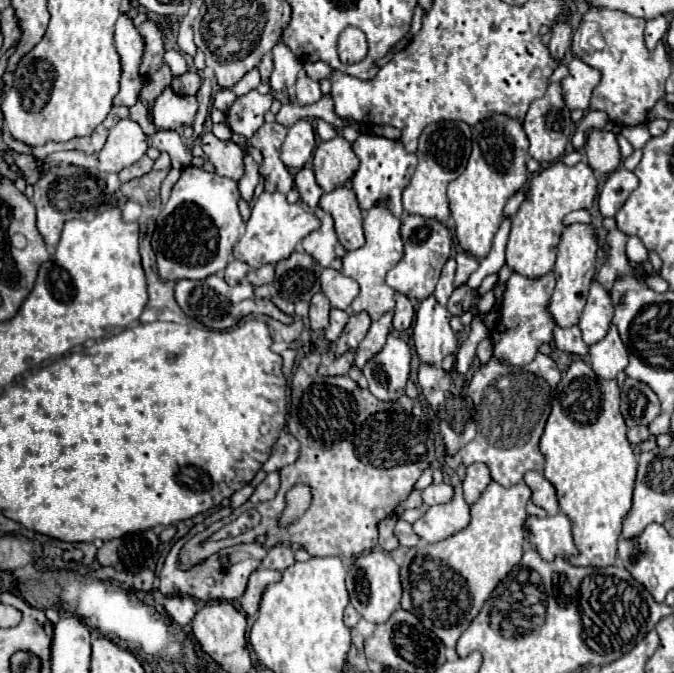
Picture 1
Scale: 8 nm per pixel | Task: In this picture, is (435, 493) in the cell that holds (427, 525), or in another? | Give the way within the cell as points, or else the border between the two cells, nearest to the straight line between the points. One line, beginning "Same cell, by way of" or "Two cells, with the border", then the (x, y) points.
Two cells, with the border (424, 508), (437, 506), (438, 504), (447, 504), (448, 502), (451, 502), (455, 494), (454, 484)

